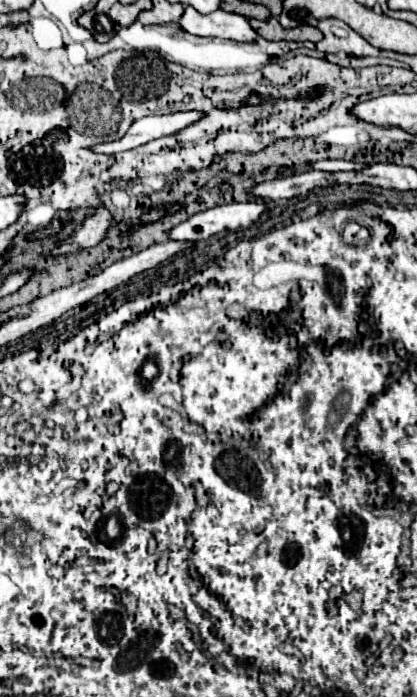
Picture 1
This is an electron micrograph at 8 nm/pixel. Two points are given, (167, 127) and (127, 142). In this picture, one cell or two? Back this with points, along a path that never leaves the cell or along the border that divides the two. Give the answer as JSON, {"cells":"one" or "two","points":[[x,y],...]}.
{"cells":"one","points":[[145,135]]}

